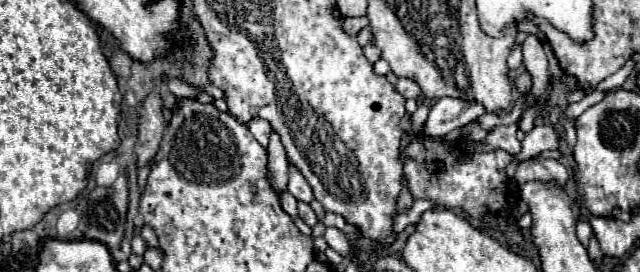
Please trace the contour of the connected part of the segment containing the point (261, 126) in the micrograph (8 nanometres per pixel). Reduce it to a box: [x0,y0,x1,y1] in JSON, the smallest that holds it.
[248,118,272,148]

